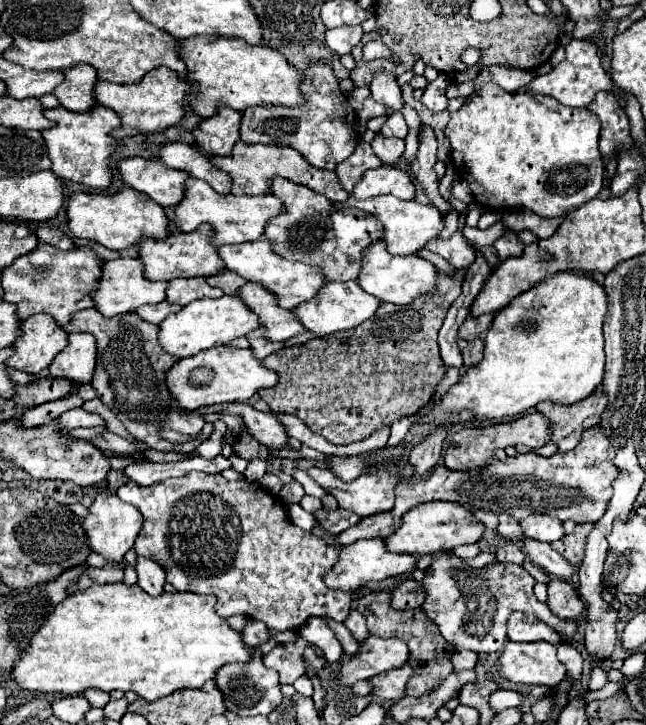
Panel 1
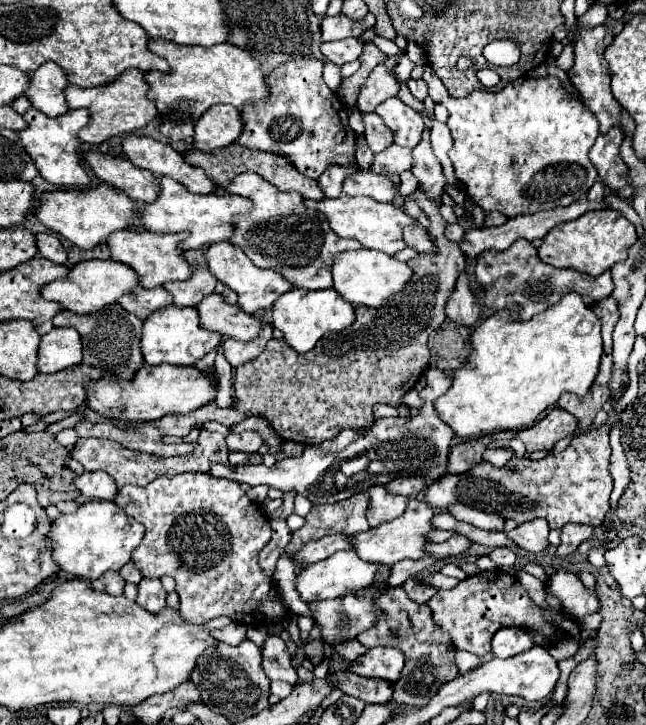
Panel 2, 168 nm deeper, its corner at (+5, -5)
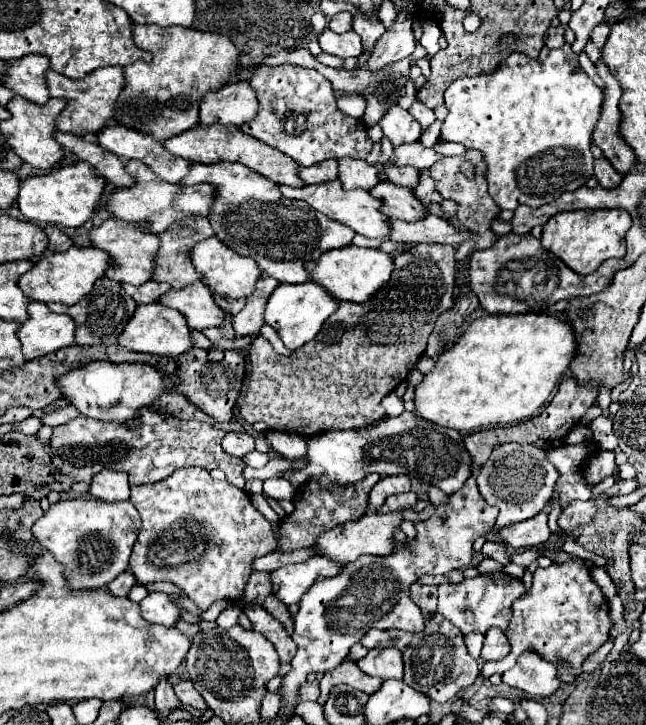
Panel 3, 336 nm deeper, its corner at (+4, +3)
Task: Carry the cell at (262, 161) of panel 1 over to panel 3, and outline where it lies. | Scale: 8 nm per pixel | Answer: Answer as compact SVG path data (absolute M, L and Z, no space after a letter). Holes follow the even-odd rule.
M212 124L212 126L194 126L182 134L176 134L174 138L168 138L164 142L164 148L170 150L174 156L180 156L190 162L200 162L200 164L214 164L214 162L240 162L254 170L256 174L276 182L276 184L288 184L288 186L304 186L304 182L298 178L296 162L290 162L286 154L274 150L272 146L266 146L264 142L258 142L254 136L242 134L236 126L222 126L222 124Z

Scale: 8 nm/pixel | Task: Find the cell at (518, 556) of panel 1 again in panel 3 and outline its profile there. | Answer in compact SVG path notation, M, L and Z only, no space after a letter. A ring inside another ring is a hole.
M486 542L480 552L482 552L484 558L492 558L492 560L498 560L498 562L502 562L502 564L508 564L508 554L506 554L506 546L504 546L504 544Z

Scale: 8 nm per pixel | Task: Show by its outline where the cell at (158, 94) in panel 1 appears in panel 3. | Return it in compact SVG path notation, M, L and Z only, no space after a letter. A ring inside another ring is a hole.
M122 66L120 68L100 68L90 74L86 74L82 80L70 80L62 74L54 74L54 70L46 70L46 84L50 90L50 96L60 96L66 98L66 108L60 112L56 118L56 130L76 134L76 136L86 136L86 134L96 134L104 126L112 122L114 116L114 102L118 94L122 92L124 86L124 74Z

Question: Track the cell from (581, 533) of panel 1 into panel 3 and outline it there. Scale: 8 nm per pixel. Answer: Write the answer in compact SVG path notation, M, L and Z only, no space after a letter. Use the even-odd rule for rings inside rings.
M576 500L576 502L570 502L570 504L562 510L562 514L560 514L560 518L558 518L558 526L560 526L562 530L572 530L572 528L576 528L576 526L580 526L580 524L592 522L594 514L596 514L596 502L594 502L594 500L588 500L588 502Z

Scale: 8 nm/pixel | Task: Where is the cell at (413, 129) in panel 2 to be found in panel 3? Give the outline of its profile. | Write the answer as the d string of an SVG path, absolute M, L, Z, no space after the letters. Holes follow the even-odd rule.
M398 104L388 110L388 114L382 118L380 128L384 130L384 136L394 144L408 144L416 142L420 138L420 124L412 118L410 112L402 110Z

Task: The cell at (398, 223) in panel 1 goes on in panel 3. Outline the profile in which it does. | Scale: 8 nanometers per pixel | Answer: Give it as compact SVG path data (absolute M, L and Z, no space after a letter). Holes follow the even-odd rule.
M332 180L332 182L322 182L322 184L306 184L302 188L280 186L280 192L286 198L308 202L314 210L326 214L332 220L338 220L338 222L350 226L356 234L362 234L368 238L382 238L388 234L388 220L384 220L384 214L380 212L380 202L366 190L348 190L346 192L346 190L342 190L338 180Z

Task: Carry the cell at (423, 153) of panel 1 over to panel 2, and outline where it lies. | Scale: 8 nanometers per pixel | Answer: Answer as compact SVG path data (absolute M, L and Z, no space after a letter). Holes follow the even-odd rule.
M421 186L409 194L405 198L405 206L407 214L411 214L413 218L419 220L419 224L423 228L427 228L429 236L433 238L433 242L437 242L439 252L437 254L419 254L415 260L409 262L409 266L413 268L415 276L411 278L409 286L405 286L405 290L401 294L397 294L397 298L393 298L389 302L387 308L381 310L365 310L365 306L355 308L355 322L353 326L345 328L343 332L333 332L327 334L325 338L321 338L317 342L317 346L305 354L299 354L295 350L291 350L289 344L285 344L283 340L269 340L269 346L265 348L265 352L261 356L257 356L253 362L245 362L245 366L237 366L235 368L235 380L233 380L233 388L235 388L235 406L229 410L223 410L219 406L203 406L197 408L193 414L187 416L165 416L157 422L149 422L149 424L141 424L139 428L117 428L113 424L93 424L93 422L79 422L75 426L75 430L79 432L81 438L87 436L95 436L95 438L111 438L117 440L119 444L123 444L125 448L133 448L133 450L143 450L143 452L151 452L151 454L159 454L159 438L161 436L175 436L175 438L183 438L189 434L189 430L195 424L205 424L207 420L215 420L219 424L225 426L233 426L237 422L243 422L247 418L247 414L259 414L263 418L267 418L267 422L277 430L277 434L283 440L293 440L293 442L301 442L301 444L321 444L325 440L335 438L341 430L363 430L373 426L373 412L371 408L377 402L383 404L393 404L395 408L403 406L401 398L415 388L417 380L421 378L421 374L427 370L429 360L431 360L431 352L427 346L427 338L433 330L437 330L441 326L441 322L445 320L445 304L447 298L453 294L455 290L455 282L461 274L461 270L465 270L465 254L461 254L457 244L451 244L445 238L445 226L447 222L443 220L443 216L439 214L439 202L435 198L431 198Z

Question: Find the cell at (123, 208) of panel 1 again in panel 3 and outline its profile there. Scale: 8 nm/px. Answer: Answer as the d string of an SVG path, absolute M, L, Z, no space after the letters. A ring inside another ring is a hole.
M74 162L68 166L54 168L48 174L24 178L20 182L16 204L28 222L78 228L94 216L94 208L100 202L100 194L104 192L104 186L106 186L106 180L94 174L94 170L86 166L86 162Z

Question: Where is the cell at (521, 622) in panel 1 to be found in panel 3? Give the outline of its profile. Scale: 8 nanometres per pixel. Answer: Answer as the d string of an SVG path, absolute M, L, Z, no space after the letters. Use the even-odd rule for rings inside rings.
M490 628L486 632L484 648L482 648L480 658L486 660L486 662L502 660L504 656L508 656L508 652L510 652L510 644L506 642L506 634L502 630L498 630L498 628Z

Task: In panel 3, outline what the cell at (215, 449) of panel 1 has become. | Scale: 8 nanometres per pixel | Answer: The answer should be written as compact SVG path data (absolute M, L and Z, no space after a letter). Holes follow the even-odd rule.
M140 408L138 412L138 430L130 430L120 422L98 422L86 416L76 416L74 420L54 428L48 442L52 450L52 464L62 474L72 478L72 492L86 494L86 484L90 484L92 478L104 468L118 468L120 472L126 472L132 484L148 484L164 480L176 468L184 466L198 466L206 470L222 468L232 486L244 488L246 480L242 472L246 466L240 458L230 458L220 448L224 438L222 430L216 430L206 422L166 418L150 408Z

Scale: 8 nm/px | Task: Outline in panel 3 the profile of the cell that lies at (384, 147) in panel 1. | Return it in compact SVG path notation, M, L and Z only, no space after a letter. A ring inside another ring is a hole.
M414 142L414 144L402 144L394 148L390 162L394 162L396 166L414 166L418 170L426 170L440 158L442 156L434 152L434 148L426 148L420 142Z

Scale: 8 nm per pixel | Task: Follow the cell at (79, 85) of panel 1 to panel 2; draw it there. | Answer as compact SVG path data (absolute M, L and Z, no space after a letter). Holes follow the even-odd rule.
M45 62L31 76L29 94L25 94L31 104L47 116L61 116L69 112L65 102L65 88L69 86L67 72L55 62Z

